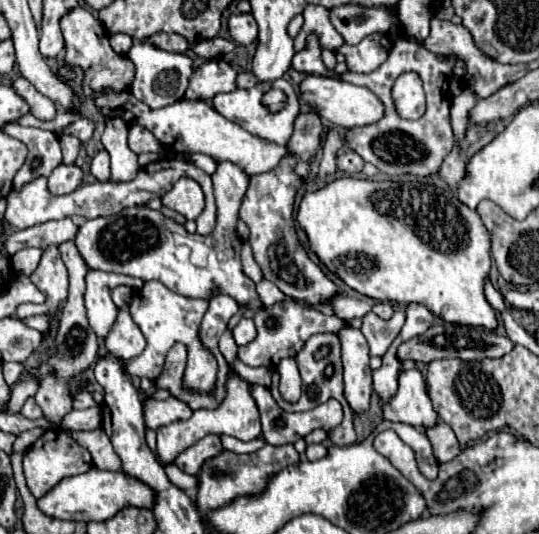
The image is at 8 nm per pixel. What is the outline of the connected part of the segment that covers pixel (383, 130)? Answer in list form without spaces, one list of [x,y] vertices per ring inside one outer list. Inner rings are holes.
[[[308,34],[306,38],[306,48],[296,52],[292,58],[292,68],[304,74],[312,74],[312,76],[330,76],[336,80],[346,80],[350,84],[358,84],[358,86],[366,86],[370,88],[380,102],[384,104],[384,116],[368,126],[360,126],[360,128],[348,128],[344,134],[344,142],[364,160],[374,164],[380,172],[388,174],[388,176],[398,176],[400,172],[410,172],[416,176],[428,176],[428,174],[436,174],[436,170],[440,168],[442,160],[446,158],[446,154],[454,148],[454,134],[452,134],[452,126],[450,126],[450,90],[448,90],[448,82],[452,78],[452,58],[448,60],[440,60],[436,54],[428,52],[422,44],[418,44],[416,40],[406,40],[400,38],[394,42],[388,60],[374,72],[370,74],[356,74],[356,72],[348,72],[348,74],[336,74],[334,70],[326,68],[322,58],[320,58],[320,42],[316,34]],[[414,70],[418,74],[422,74],[424,78],[424,92],[426,92],[426,112],[422,118],[418,120],[402,120],[400,116],[394,116],[394,104],[390,100],[390,88],[394,84],[394,80],[402,74]]]

